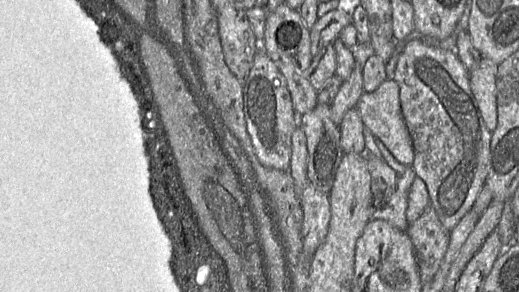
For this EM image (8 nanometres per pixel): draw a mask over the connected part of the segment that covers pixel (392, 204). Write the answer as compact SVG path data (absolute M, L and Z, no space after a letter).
M408 166L403 174L398 175L395 191L388 202L381 204L381 201L374 199L376 211L372 215L372 220L384 220L396 229L406 232L409 226L406 217L408 194L415 177L412 166Z

